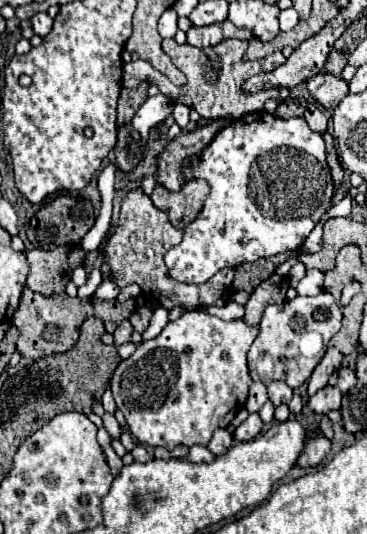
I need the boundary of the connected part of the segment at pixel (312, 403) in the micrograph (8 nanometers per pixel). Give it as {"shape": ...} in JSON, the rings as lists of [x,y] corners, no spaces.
{"shape":[[[324,387],[314,397],[308,399],[308,407],[314,413],[328,413],[332,409],[340,409],[340,389],[338,387]]]}

